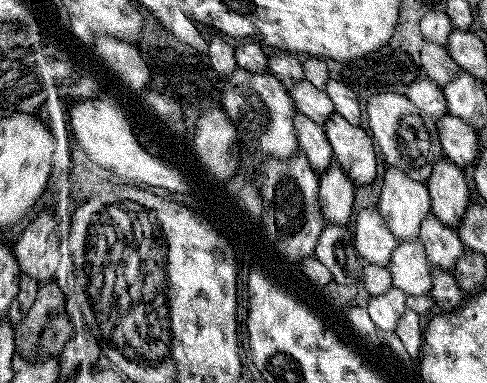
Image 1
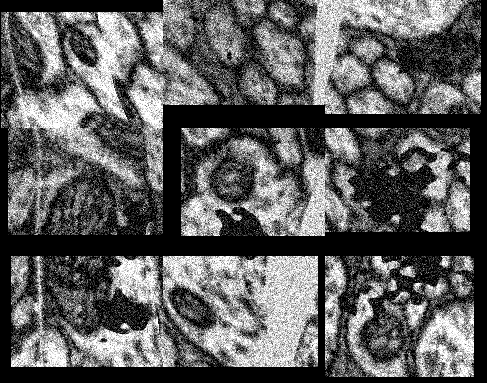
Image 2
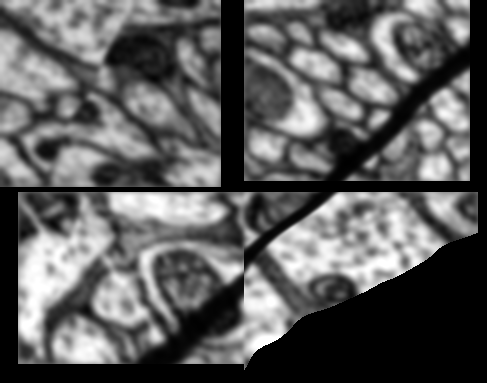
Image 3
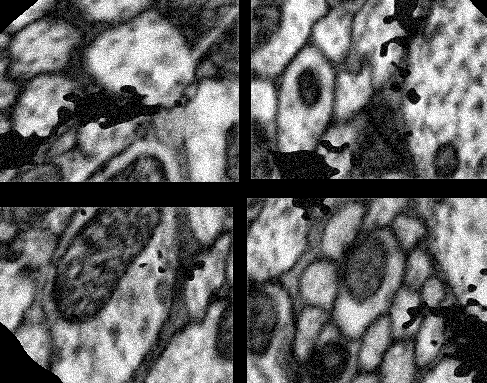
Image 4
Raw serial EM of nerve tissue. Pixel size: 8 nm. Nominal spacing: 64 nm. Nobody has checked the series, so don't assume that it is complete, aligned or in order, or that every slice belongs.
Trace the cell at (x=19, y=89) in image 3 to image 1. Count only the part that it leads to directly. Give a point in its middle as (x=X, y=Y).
(x=98, y=0)

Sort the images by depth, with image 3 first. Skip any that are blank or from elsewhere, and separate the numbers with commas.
3, 4, 1, 2

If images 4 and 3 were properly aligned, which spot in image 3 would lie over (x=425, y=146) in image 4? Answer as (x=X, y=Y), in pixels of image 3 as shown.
(x=151, y=5)

